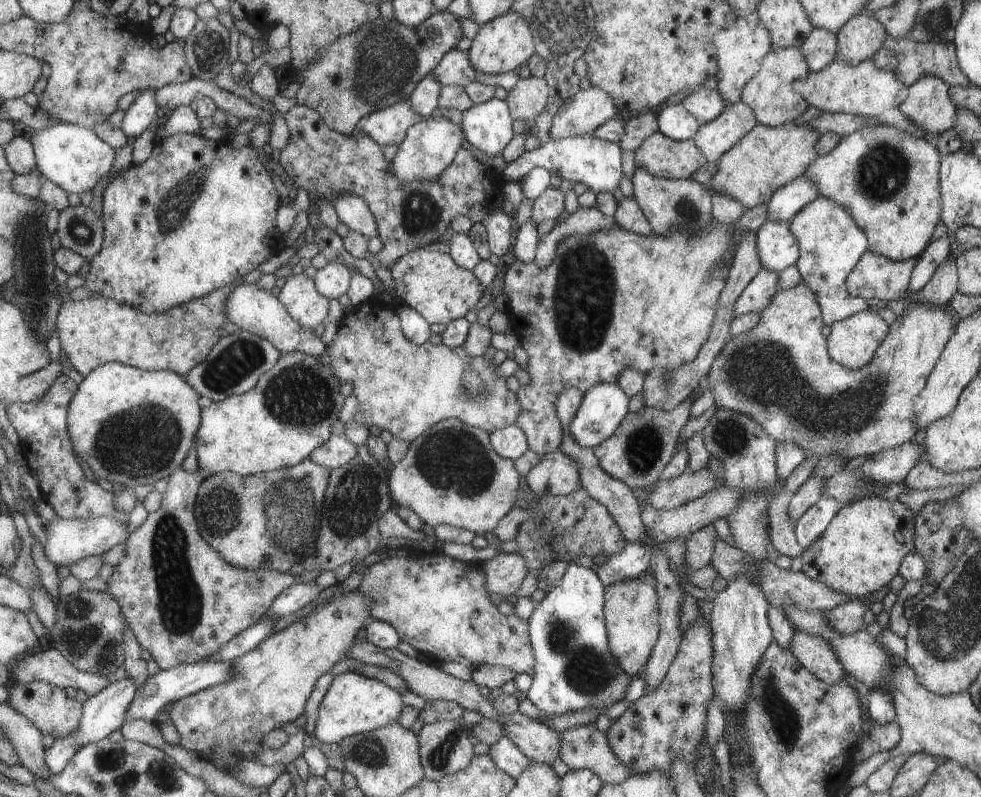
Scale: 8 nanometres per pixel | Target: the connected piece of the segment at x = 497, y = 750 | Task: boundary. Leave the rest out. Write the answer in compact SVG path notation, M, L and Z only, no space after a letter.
M502 735L488 750L497 766L515 779L531 761L506 735Z

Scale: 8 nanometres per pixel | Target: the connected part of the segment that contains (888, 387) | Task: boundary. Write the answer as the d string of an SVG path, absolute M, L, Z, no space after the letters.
M805 283L793 286L785 291L778 291L768 305L761 313L761 320L759 323L748 332L732 337L722 347L718 356L713 360L711 369L707 374L709 380L709 389L713 392L715 404L720 409L728 409L738 411L739 413L749 415L774 439L776 442L790 441L795 442L800 448L803 448L806 456L816 455L818 458L825 457L832 454L844 455L847 460L856 456L871 457L873 454L881 453L882 451L893 449L898 444L905 444L904 442L912 441L914 434L916 434L916 412L914 412L914 401L920 396L922 389L928 384L929 374L937 366L941 354L945 350L945 345L952 340L953 334L956 332L954 319L952 313L947 311L944 306L933 306L916 303L911 306L911 309L904 313L901 317L897 317L894 323L890 325L890 332L885 338L884 342L874 353L873 360L861 366L859 369L850 369L842 366L840 363L834 362L830 358L828 338L822 334L822 327L825 324L824 315L821 311L821 305L817 301L817 295Z

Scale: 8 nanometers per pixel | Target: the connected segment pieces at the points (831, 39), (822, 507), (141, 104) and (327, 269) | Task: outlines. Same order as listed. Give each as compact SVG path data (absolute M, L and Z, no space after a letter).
M813 27L801 50L809 63L809 70L821 71L837 58L837 35L832 31Z
M820 497L794 524L798 544L806 548L814 542L828 528L841 507L836 499Z
M142 89L125 110L126 118L122 127L127 137L137 138L157 118L159 104L155 92L152 89Z
M331 261L317 270L313 279L320 294L326 298L338 299L338 296L346 294L348 286L350 286L350 278L352 278L352 274L350 274L346 265Z

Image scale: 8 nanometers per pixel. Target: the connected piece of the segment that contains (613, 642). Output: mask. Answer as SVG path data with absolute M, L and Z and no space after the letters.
M646 570L644 577L618 581L605 587L605 621L608 627L610 652L615 661L631 678L642 673L660 640L660 598L657 593L657 575Z

